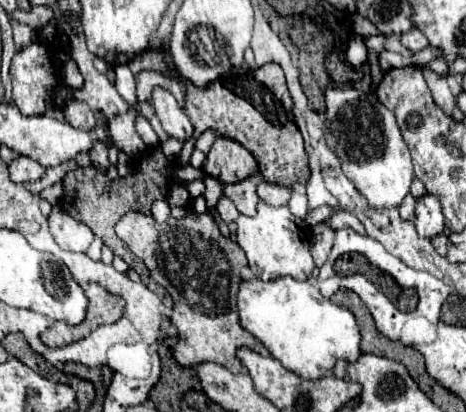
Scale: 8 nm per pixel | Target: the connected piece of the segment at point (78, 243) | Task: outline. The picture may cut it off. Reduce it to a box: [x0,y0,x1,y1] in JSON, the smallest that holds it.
[47,206,93,252]

